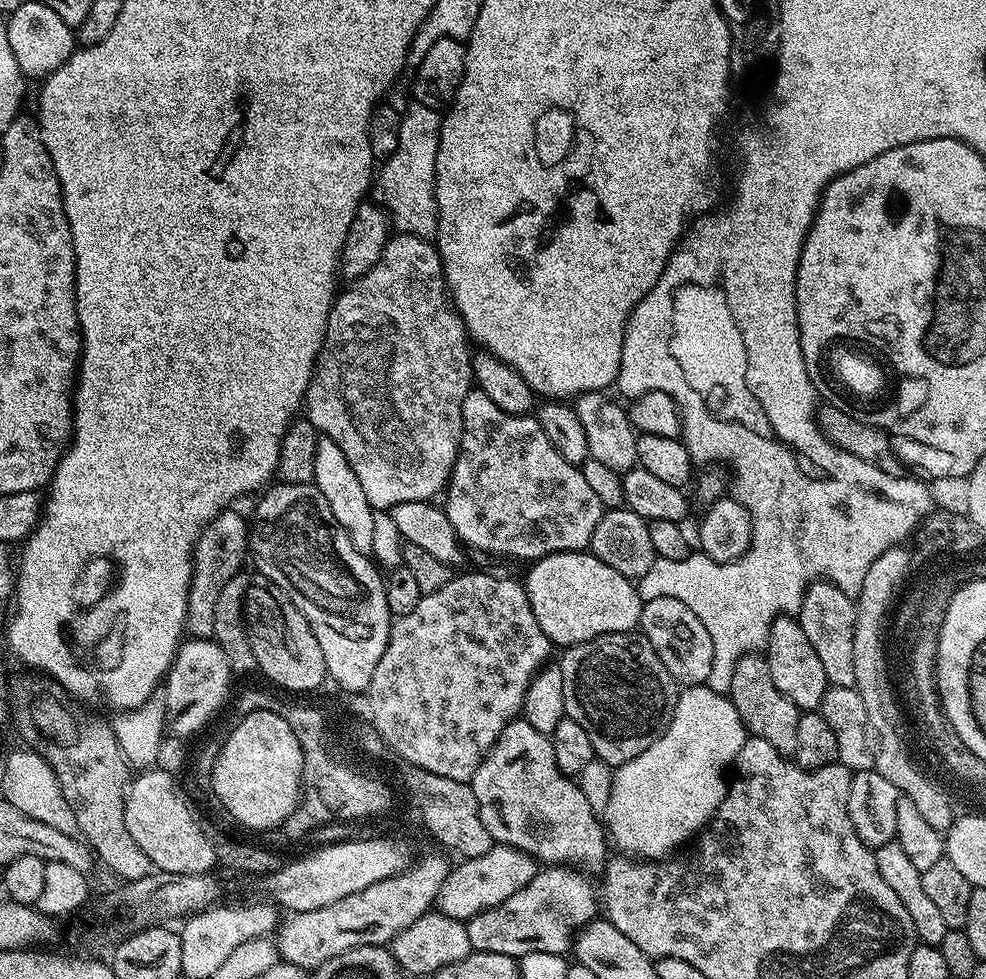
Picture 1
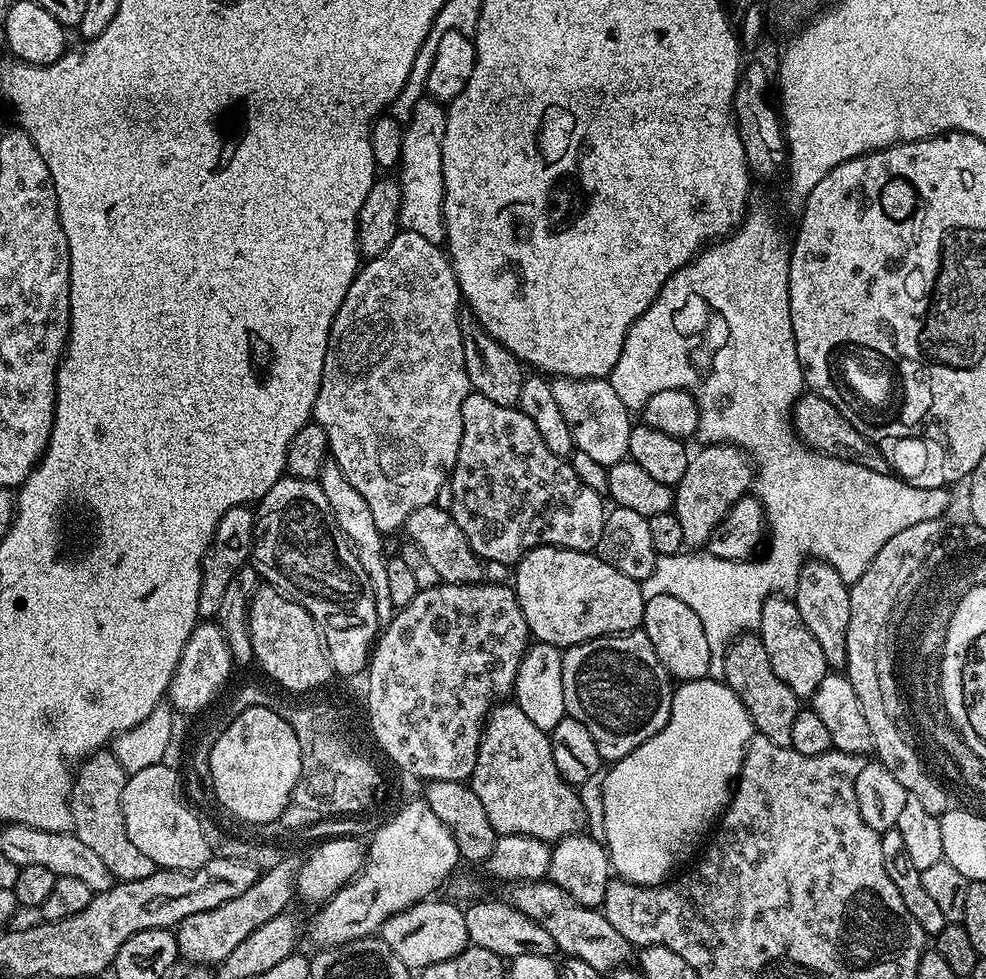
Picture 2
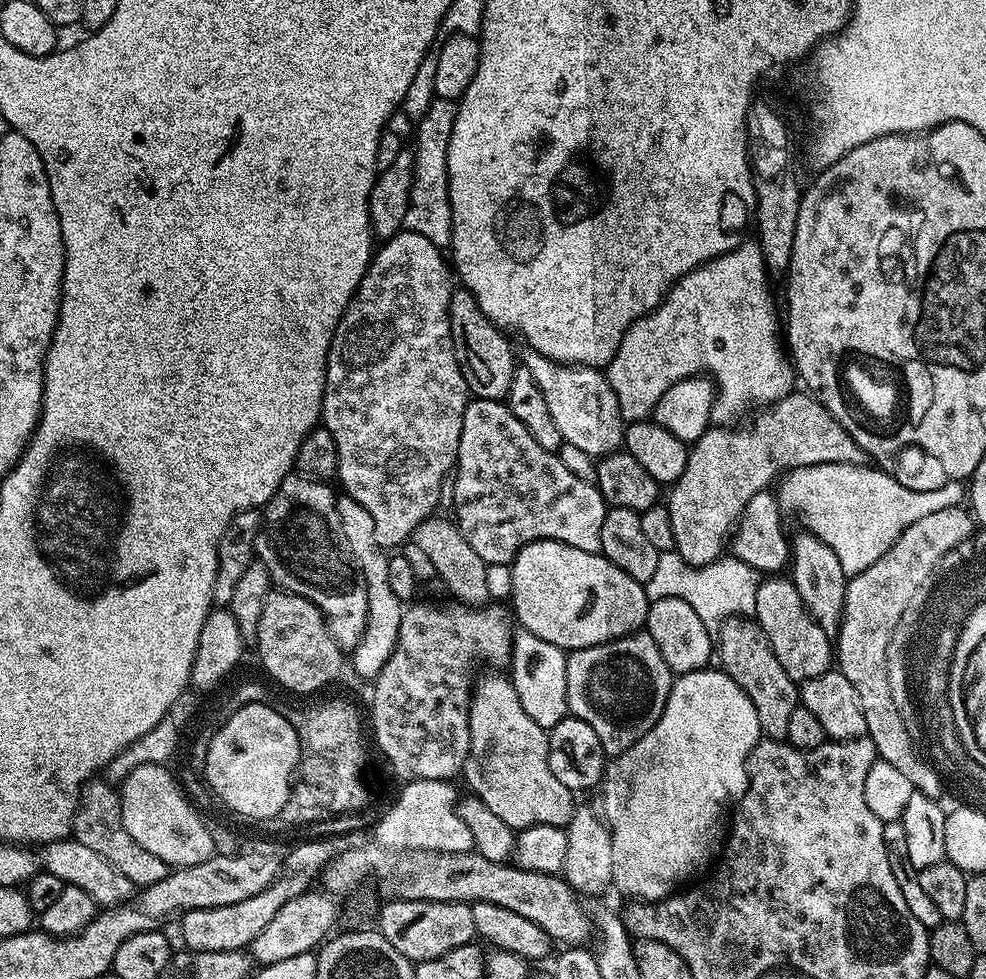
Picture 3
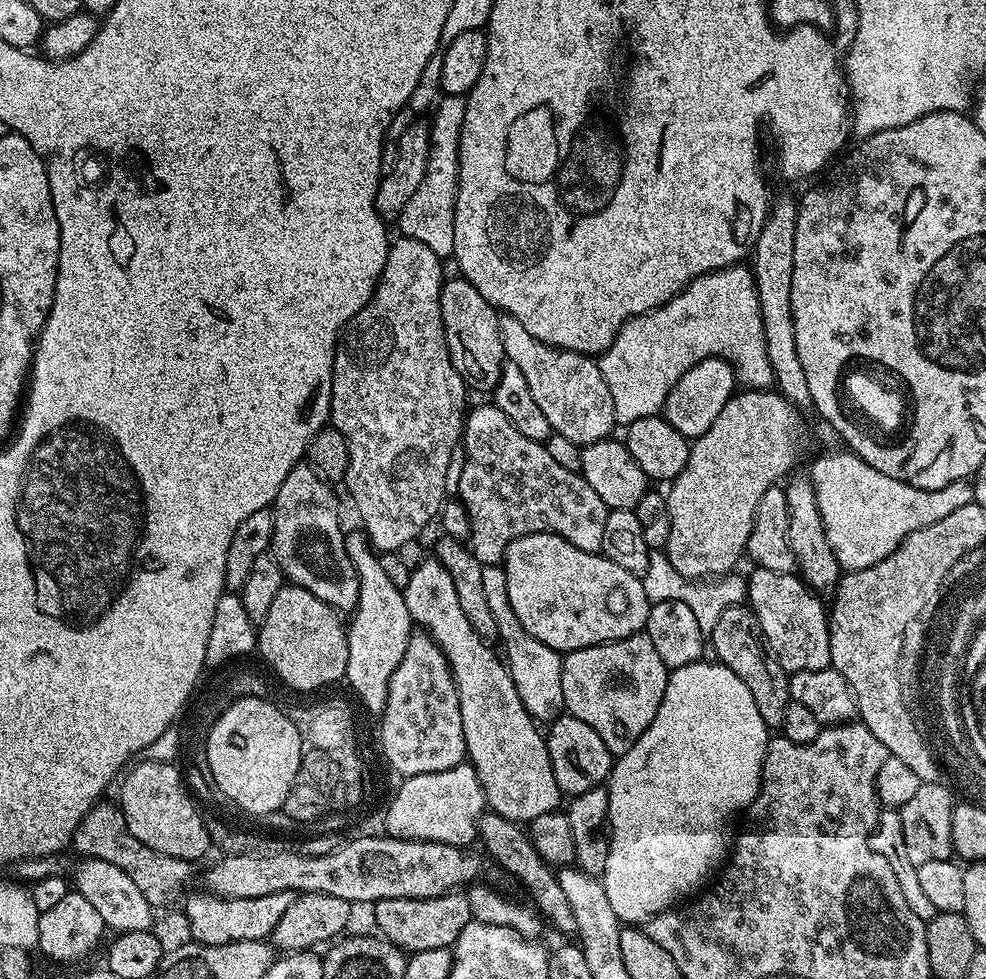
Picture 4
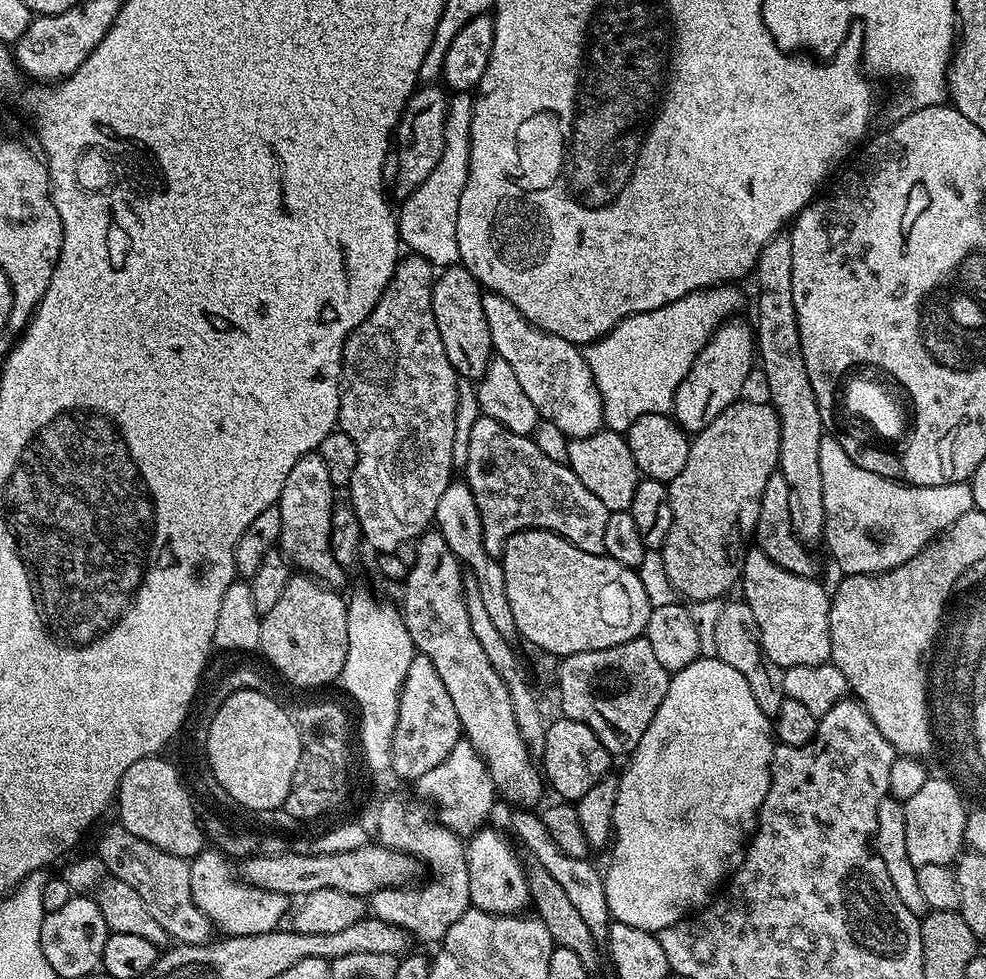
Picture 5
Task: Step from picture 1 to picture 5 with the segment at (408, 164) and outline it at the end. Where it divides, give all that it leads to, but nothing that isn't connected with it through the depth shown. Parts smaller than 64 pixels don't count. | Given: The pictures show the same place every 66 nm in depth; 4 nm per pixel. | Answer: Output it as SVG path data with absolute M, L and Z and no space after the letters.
M457 92L449 99L448 117L444 123L444 145L438 166L430 178L422 182L398 208L398 231L403 247L409 253L429 260L433 269L448 268L460 263L458 254L458 202L462 202L462 186L466 186L470 164L470 122L472 121L472 92Z

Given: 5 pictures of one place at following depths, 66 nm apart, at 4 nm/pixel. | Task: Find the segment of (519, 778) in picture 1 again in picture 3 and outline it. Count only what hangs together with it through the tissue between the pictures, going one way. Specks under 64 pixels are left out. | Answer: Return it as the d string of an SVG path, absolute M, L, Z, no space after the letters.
M484 676L475 681L472 689L472 701L468 707L470 722L470 750L468 760L464 764L463 779L468 779L471 791L486 806L490 806L493 814L498 814L506 826L513 830L529 828L535 824L554 824L566 826L578 807L574 802L574 793L558 778L554 778L554 770L550 770L548 757L548 732L538 722L533 722L522 710L522 702L518 702L518 694L514 690L511 679L504 676Z

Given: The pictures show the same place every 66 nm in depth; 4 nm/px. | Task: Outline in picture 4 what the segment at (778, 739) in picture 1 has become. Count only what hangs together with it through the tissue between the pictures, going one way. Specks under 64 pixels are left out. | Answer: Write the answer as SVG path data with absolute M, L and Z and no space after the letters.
M735 604L722 614L718 614L718 622L714 622L714 630L710 633L710 648L716 651L715 659L725 664L750 690L754 703L758 705L758 714L762 714L762 722L770 730L783 729L786 718L786 706L790 703L788 695L789 673L782 670L776 657L768 651L760 634L760 623L751 607Z

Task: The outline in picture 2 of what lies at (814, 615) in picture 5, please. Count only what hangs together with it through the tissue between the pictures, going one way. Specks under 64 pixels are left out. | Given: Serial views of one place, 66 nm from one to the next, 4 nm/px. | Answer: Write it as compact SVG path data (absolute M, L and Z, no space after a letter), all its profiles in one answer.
M784 594L771 596L762 606L762 618L758 635L761 644L766 646L766 654L770 654L770 666L774 666L774 674L794 690L801 698L810 698L814 690L818 690L818 682L830 674L826 654L822 654L822 646L810 630L806 630L806 622L802 622L802 614L798 614L795 599Z

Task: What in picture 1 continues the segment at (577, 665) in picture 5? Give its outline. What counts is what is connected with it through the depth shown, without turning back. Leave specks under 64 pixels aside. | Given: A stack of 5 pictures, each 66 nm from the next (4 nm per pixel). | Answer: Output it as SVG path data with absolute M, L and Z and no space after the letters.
M615 632L609 636L599 636L581 644L573 644L567 649L568 664L559 665L562 670L562 698L567 719L578 722L586 734L590 734L590 746L595 759L603 760L609 766L619 766L638 758L650 742L654 742L666 730L674 714L678 695L678 685L662 666L658 654L647 642L636 644L635 635Z

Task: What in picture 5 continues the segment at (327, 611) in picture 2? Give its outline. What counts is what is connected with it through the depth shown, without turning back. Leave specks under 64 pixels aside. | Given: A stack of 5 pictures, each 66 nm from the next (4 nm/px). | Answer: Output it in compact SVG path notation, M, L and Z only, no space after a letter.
M319 451L307 452L298 458L298 462L294 462L294 470L290 470L286 477L286 486L282 486L278 501L282 514L278 548L293 569L311 574L321 584L340 590L343 589L346 568L335 560L332 552L332 492L334 493L334 486L330 483L330 474L326 474L326 462L322 462Z

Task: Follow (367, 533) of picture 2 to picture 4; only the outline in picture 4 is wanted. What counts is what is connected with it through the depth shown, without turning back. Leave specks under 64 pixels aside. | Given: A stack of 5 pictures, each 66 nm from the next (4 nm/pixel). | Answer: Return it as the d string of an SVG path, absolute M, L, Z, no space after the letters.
M349 531L344 541L344 549L348 552L350 562L358 574L358 602L351 613L347 625L348 634L348 674L349 684L355 699L373 714L384 711L390 674L398 670L398 662L402 662L402 654L406 654L408 639L414 634L414 625L410 618L410 610L406 610L406 602L401 588L390 582L386 570L382 570L380 556L368 542L363 531Z

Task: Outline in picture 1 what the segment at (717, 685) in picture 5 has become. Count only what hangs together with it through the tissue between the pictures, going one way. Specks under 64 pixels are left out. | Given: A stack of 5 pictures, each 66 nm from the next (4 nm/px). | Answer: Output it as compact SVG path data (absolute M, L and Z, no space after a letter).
M688 686L677 695L676 705L674 706L674 714L670 718L670 722L666 726L666 730L655 740L650 742L650 746L646 746L646 750L642 750L642 754L638 754L638 758L630 758L630 762L619 765L612 773L612 785L610 786L610 798L606 802L602 813L603 823L606 825L607 835L617 844L619 851L625 856L631 856L641 862L655 862L673 855L679 844L687 845L707 825L708 821L715 816L716 811L722 806L722 802L728 793L729 781L724 780L724 771L733 767L736 755L742 750L746 739L746 729L742 718L738 718L738 710L734 710L732 701L728 699L723 692L716 692L707 686Z

